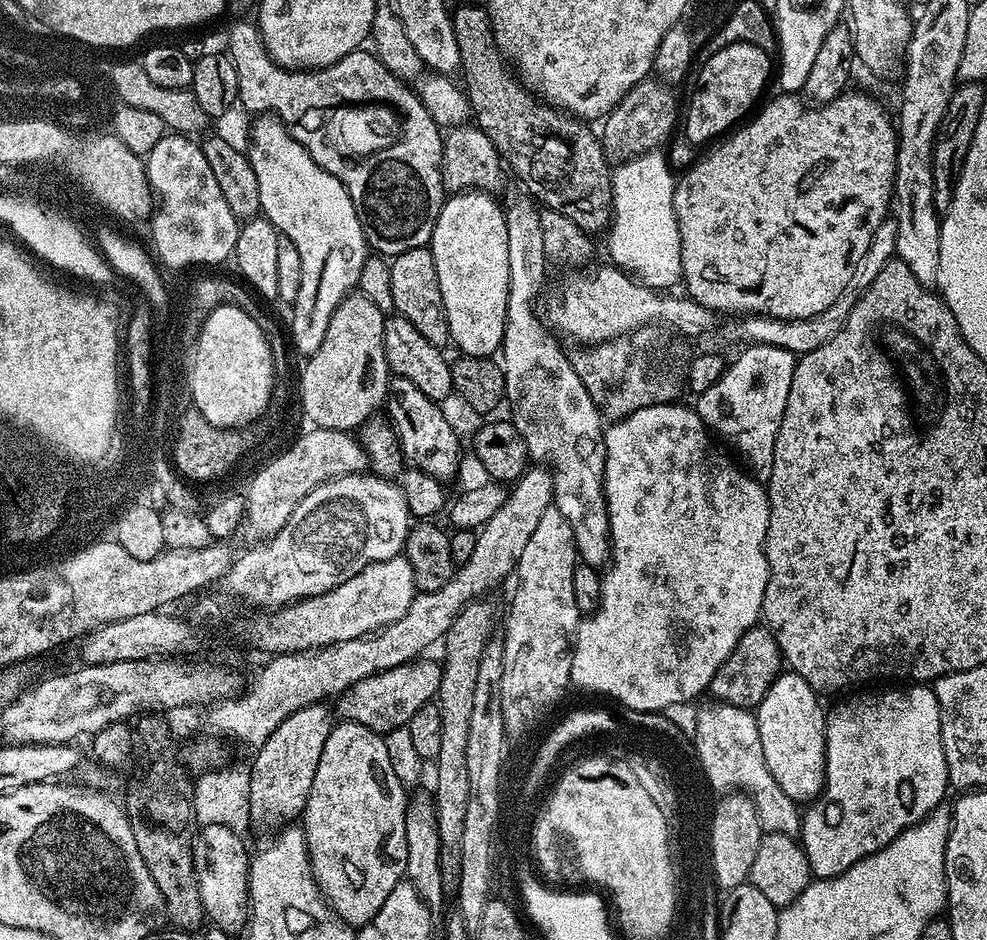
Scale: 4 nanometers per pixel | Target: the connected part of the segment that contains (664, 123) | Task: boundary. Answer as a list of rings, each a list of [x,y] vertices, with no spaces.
[[[656,78],[638,82],[617,102],[616,107],[603,117],[604,132],[602,143],[604,155],[612,162],[631,160],[633,156],[641,156],[644,152],[659,149],[660,144],[668,140],[672,131],[677,131],[676,96],[667,83]]]

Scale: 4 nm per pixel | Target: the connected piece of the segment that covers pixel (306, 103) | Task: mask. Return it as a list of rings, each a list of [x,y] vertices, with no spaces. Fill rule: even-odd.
[[[255,23],[234,25],[228,36],[228,48],[238,74],[239,107],[244,107],[251,114],[273,112],[276,119],[288,127],[288,133],[308,151],[310,158],[314,158],[322,170],[341,180],[350,194],[350,202],[354,202],[358,222],[362,222],[364,236],[373,253],[391,258],[406,250],[425,247],[431,241],[440,207],[446,199],[444,179],[440,173],[444,136],[420,97],[412,88],[407,88],[409,85],[403,79],[391,73],[377,55],[365,50],[346,54],[346,58],[329,68],[283,68],[269,58]],[[384,116],[392,116],[392,121],[384,124]]]

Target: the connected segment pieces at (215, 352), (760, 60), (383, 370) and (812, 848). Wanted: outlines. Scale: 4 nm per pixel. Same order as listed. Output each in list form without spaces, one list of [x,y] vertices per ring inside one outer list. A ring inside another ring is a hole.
[[[220,304],[214,308],[205,318],[201,330],[204,332],[200,343],[200,354],[197,361],[195,375],[196,399],[200,408],[204,409],[204,415],[216,424],[240,423],[253,417],[259,421],[264,416],[263,412],[269,411],[271,392],[274,383],[274,369],[272,366],[272,354],[262,330],[254,322],[246,310],[242,310],[236,304]]]
[[[738,42],[734,46],[726,46],[718,50],[703,61],[705,64],[700,68],[700,77],[696,80],[692,101],[688,104],[688,117],[685,120],[683,117],[682,120],[682,132],[684,128],[690,143],[704,144],[707,140],[715,141],[723,137],[729,130],[735,129],[757,107],[756,99],[763,94],[768,75],[771,72],[773,75],[774,72],[773,61],[771,64],[768,60],[771,60],[769,53],[758,46]]]
[[[360,291],[347,296],[326,326],[322,346],[307,357],[300,376],[300,404],[317,428],[339,432],[358,430],[385,407],[390,373],[384,349],[386,313]]]
[[[916,682],[911,686],[900,686],[897,692],[876,692],[873,696],[852,696],[844,700],[836,709],[829,711],[824,726],[824,737],[826,738],[826,762],[824,790],[821,798],[811,801],[807,808],[802,822],[798,824],[798,839],[807,854],[808,865],[812,867],[813,877],[817,880],[827,880],[830,877],[840,876],[850,866],[856,864],[861,858],[884,849],[898,834],[906,831],[910,826],[922,821],[943,802],[946,790],[949,791],[949,774],[946,766],[946,754],[942,746],[942,718],[940,707],[935,691],[923,683]]]

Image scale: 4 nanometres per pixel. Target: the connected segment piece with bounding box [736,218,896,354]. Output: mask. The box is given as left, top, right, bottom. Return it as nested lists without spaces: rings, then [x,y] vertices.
[[[889,218],[882,222],[882,226],[878,226],[878,230],[874,230],[874,238],[870,238],[870,246],[866,246],[866,254],[862,254],[856,272],[850,274],[850,282],[846,282],[846,290],[842,290],[842,294],[838,294],[838,302],[834,302],[834,306],[826,306],[826,310],[822,310],[822,314],[814,314],[810,318],[801,320],[783,320],[773,316],[740,316],[737,319],[736,332],[742,339],[748,340],[744,342],[749,345],[778,346],[782,350],[790,350],[797,354],[818,350],[818,346],[822,346],[822,342],[830,342],[830,338],[834,338],[834,334],[838,334],[838,330],[846,322],[850,310],[854,310],[858,297],[866,289],[871,288],[874,278],[878,278],[878,270],[882,270],[882,266],[889,264],[895,256],[896,222],[895,219]]]

